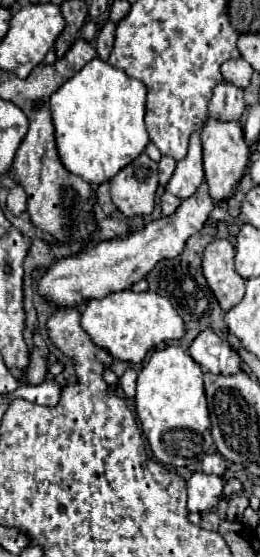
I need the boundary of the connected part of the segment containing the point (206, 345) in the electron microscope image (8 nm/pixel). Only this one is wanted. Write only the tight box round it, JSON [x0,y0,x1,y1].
[189,330,243,374]

